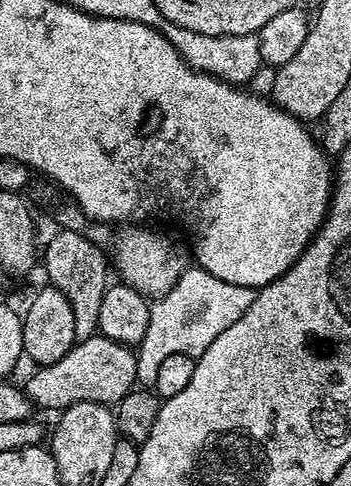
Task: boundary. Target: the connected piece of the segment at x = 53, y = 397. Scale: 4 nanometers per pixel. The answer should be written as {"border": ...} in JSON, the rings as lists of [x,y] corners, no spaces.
{"border":[[[102,336],[76,342],[57,364],[32,369],[25,389],[32,407],[62,412],[78,402],[101,402],[118,404],[131,390],[136,389],[137,354],[132,347],[123,346]]]}

